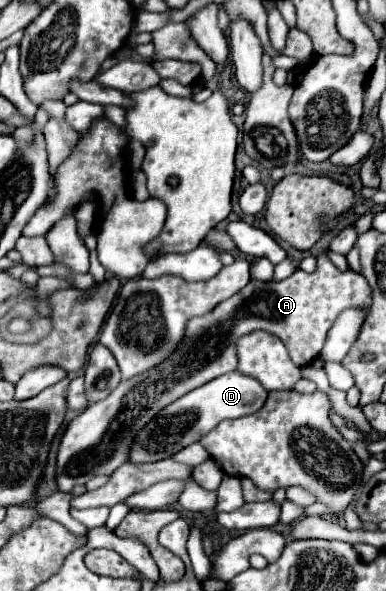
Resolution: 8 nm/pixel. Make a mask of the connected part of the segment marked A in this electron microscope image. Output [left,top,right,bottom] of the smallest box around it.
[58,255,370,491]

